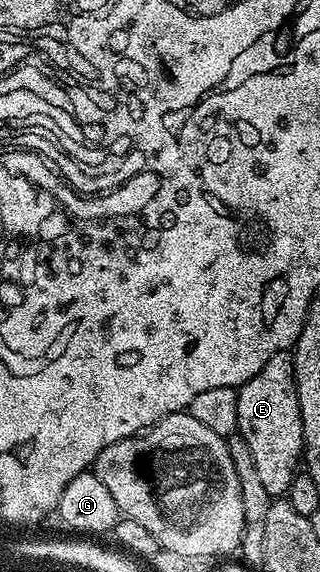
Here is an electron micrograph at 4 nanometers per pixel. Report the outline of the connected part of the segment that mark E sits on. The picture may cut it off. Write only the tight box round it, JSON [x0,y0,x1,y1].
[238,350,304,499]

